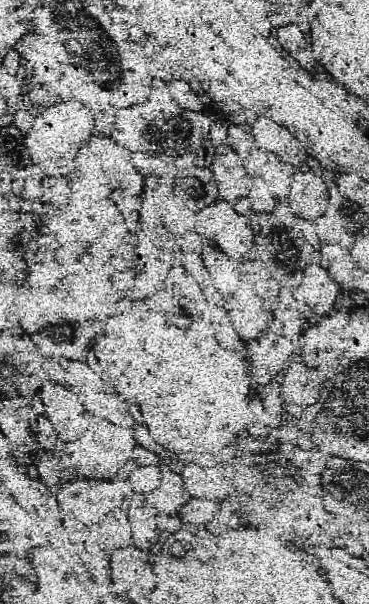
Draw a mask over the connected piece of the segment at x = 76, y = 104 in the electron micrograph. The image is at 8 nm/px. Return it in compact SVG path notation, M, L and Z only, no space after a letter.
M68 100L62 104L54 104L38 114L32 124L32 130L24 138L24 146L34 160L34 164L48 176L68 176L76 168L78 148L90 138L92 134L94 114L84 108L80 100Z

